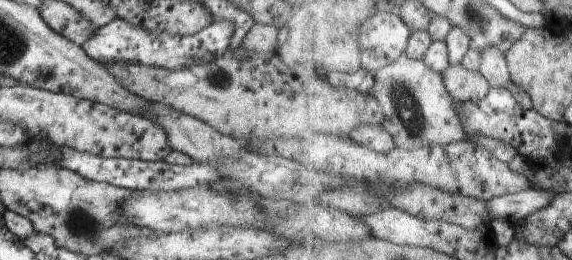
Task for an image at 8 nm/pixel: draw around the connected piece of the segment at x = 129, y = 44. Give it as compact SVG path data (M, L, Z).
M116 17L109 24L98 27L82 48L87 56L100 64L123 61L148 67L163 67L166 70L182 70L200 66L224 55L229 50L234 30L235 24L230 20L216 19L194 35L172 37L170 34L162 33L162 38L156 38L154 32L133 26Z

